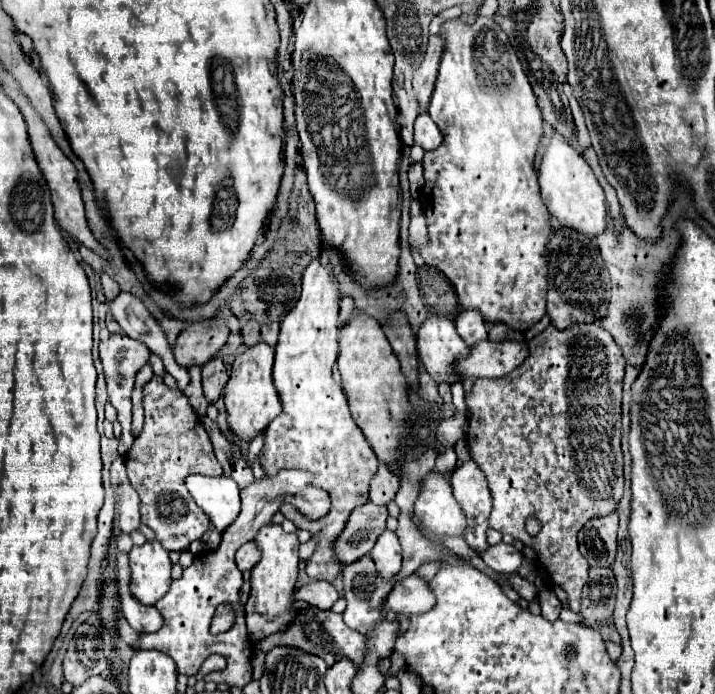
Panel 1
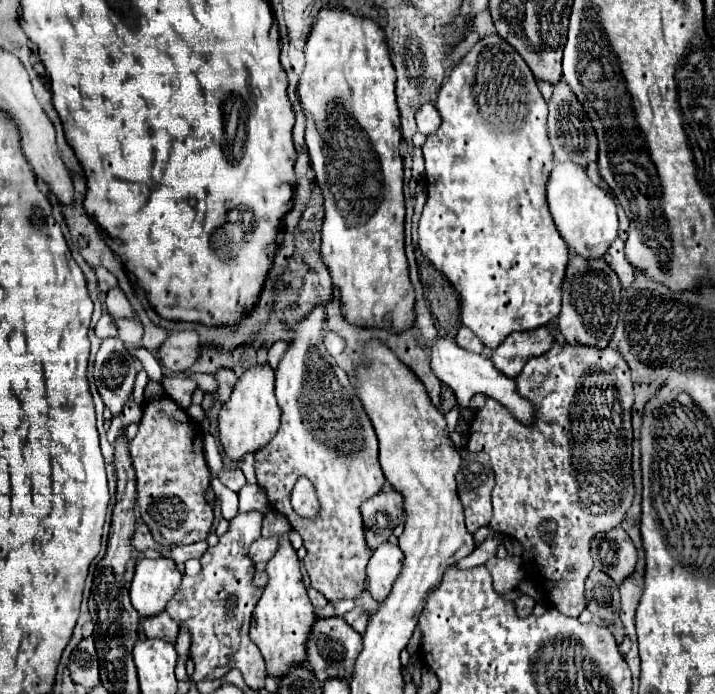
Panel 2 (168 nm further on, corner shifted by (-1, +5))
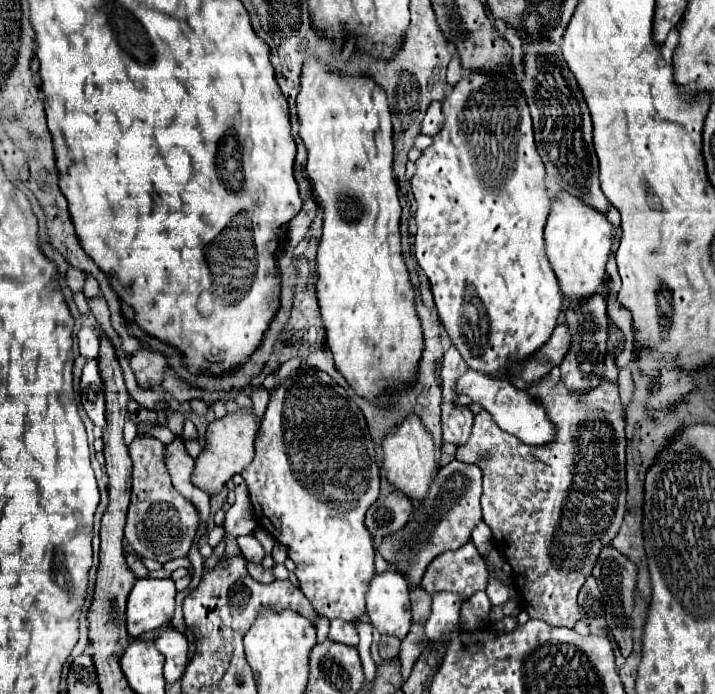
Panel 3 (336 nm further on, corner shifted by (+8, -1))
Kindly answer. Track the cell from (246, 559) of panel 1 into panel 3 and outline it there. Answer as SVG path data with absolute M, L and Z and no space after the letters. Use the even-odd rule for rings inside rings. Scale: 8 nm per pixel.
M247 534L247 536L237 536L237 544L243 552L243 556L247 558L247 562L253 562L253 564L261 564L265 552L259 544L259 540L253 536L253 534Z

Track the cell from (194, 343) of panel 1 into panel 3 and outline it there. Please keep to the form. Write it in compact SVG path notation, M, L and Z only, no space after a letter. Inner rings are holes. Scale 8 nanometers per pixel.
M137 350L129 362L141 388L159 388L165 372L169 370L167 356L153 350Z

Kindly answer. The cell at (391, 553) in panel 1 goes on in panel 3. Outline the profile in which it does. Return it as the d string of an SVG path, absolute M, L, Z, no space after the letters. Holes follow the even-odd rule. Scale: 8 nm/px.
M393 570L375 572L365 598L369 622L379 634L391 634L403 640L411 628L409 590L403 576Z

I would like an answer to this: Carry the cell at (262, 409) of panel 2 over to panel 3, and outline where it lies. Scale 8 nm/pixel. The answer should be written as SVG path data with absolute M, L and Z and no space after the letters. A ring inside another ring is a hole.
M235 410L231 414L225 414L223 418L213 420L207 426L205 434L205 448L195 460L195 472L193 472L193 484L205 490L207 494L217 494L229 478L233 478L237 472L241 472L255 456L255 438L259 434L259 420L253 410Z

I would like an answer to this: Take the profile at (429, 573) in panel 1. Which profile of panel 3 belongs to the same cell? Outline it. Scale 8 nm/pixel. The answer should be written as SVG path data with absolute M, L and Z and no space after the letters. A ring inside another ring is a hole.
M481 522L475 530L473 530L473 536L471 536L475 548L479 550L481 556L487 556L491 550L493 550L493 538L491 538L491 530Z

